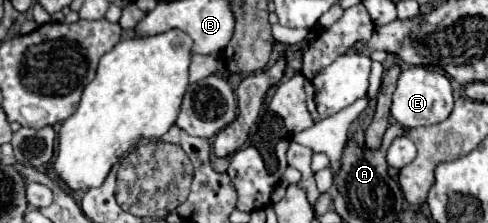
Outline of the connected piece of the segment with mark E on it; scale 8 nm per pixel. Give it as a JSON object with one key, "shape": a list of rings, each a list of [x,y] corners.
{"shape":[[[408,66],[398,80],[398,88],[392,98],[392,116],[402,126],[426,126],[446,120],[454,106],[452,86],[446,74],[434,72],[426,66]]]}

